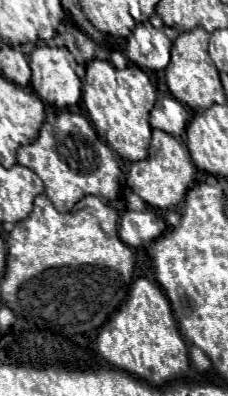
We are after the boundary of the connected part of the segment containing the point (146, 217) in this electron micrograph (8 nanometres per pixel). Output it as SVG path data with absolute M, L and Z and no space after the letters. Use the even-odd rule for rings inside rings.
M126 211L122 215L120 221L120 229L118 235L120 239L130 245L130 247L138 247L144 241L152 241L158 239L166 229L164 219L156 213L156 211Z

